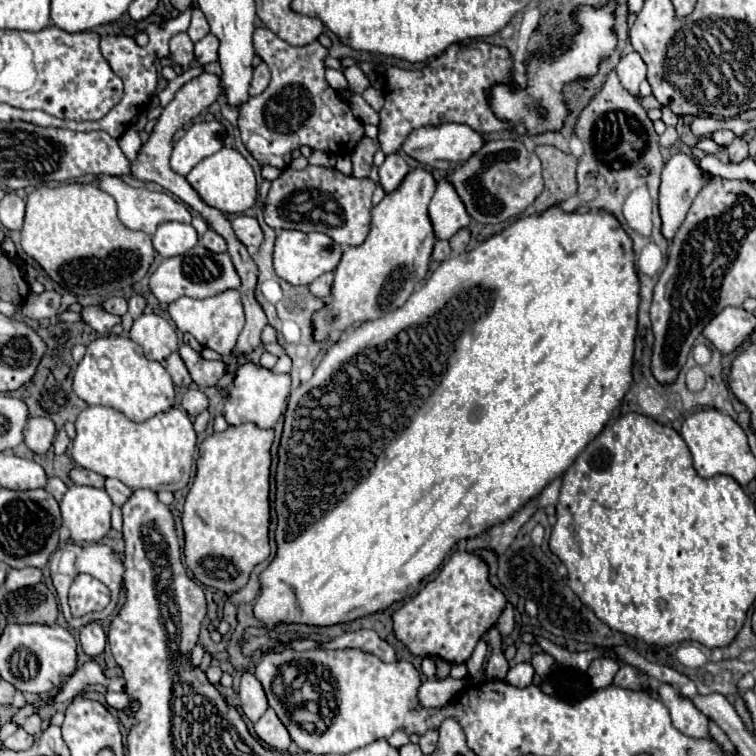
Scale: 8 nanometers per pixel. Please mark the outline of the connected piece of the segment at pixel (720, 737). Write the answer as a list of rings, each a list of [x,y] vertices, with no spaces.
[[[710,722],[710,738],[716,740],[716,742],[726,750],[726,752],[736,752],[734,746],[732,746],[732,742],[728,740],[728,736],[726,736],[726,734],[724,734],[724,732],[714,724],[714,722]]]

